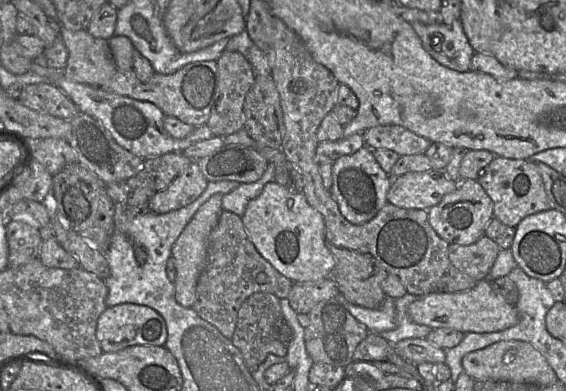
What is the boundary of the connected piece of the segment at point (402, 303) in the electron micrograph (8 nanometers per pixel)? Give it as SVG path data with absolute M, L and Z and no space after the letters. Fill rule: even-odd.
M409 293L395 299L397 326L381 335L391 344L408 338L426 338L433 330L426 325L420 325L413 322L408 315L409 305L418 297Z

